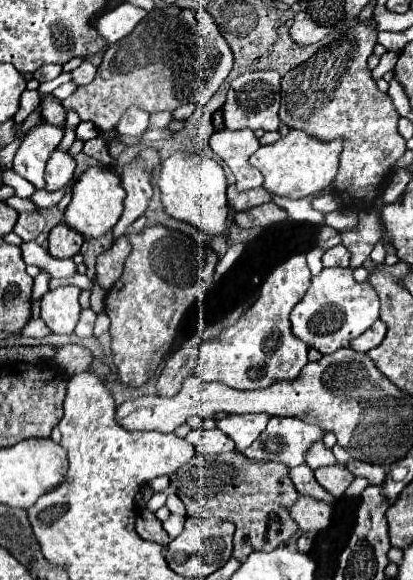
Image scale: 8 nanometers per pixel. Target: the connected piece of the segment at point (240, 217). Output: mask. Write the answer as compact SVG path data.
M266 203L266 205L254 207L254 209L236 213L234 221L240 227L244 227L244 229L250 229L250 227L270 227L270 225L286 221L286 211L280 209L276 203Z

